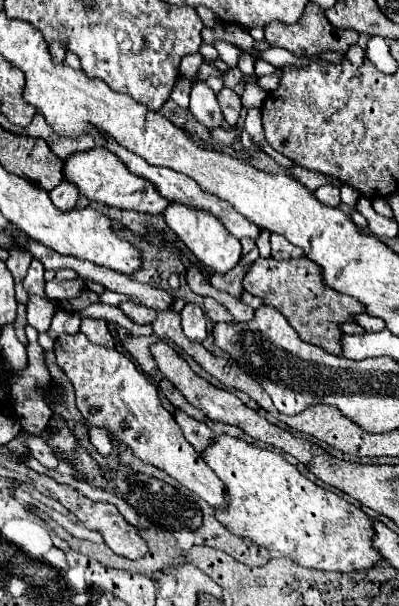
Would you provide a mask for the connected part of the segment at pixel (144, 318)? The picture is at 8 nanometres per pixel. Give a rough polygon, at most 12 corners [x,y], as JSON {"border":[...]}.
{"border":[[126,301],[120,305],[132,321],[150,325],[156,311],[140,303]]}

